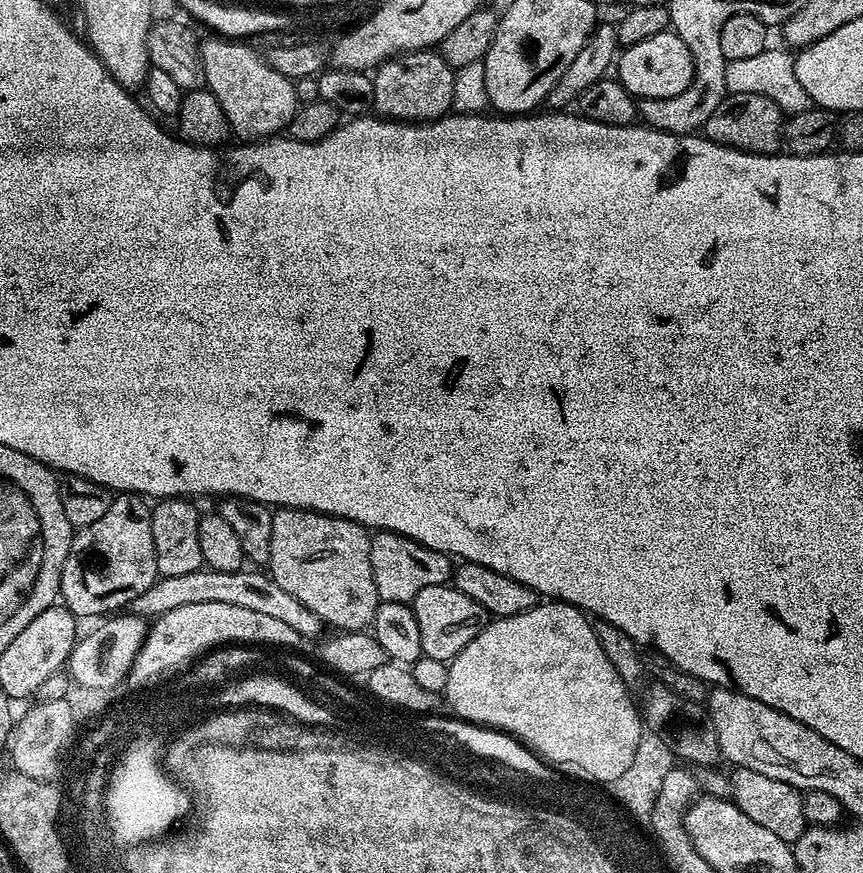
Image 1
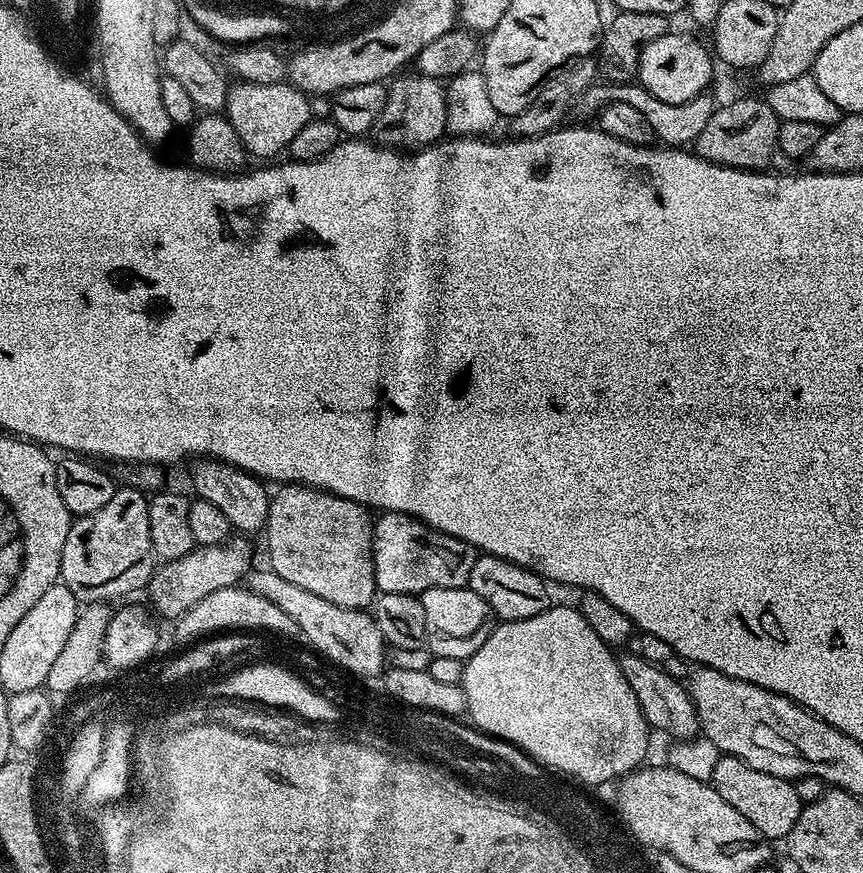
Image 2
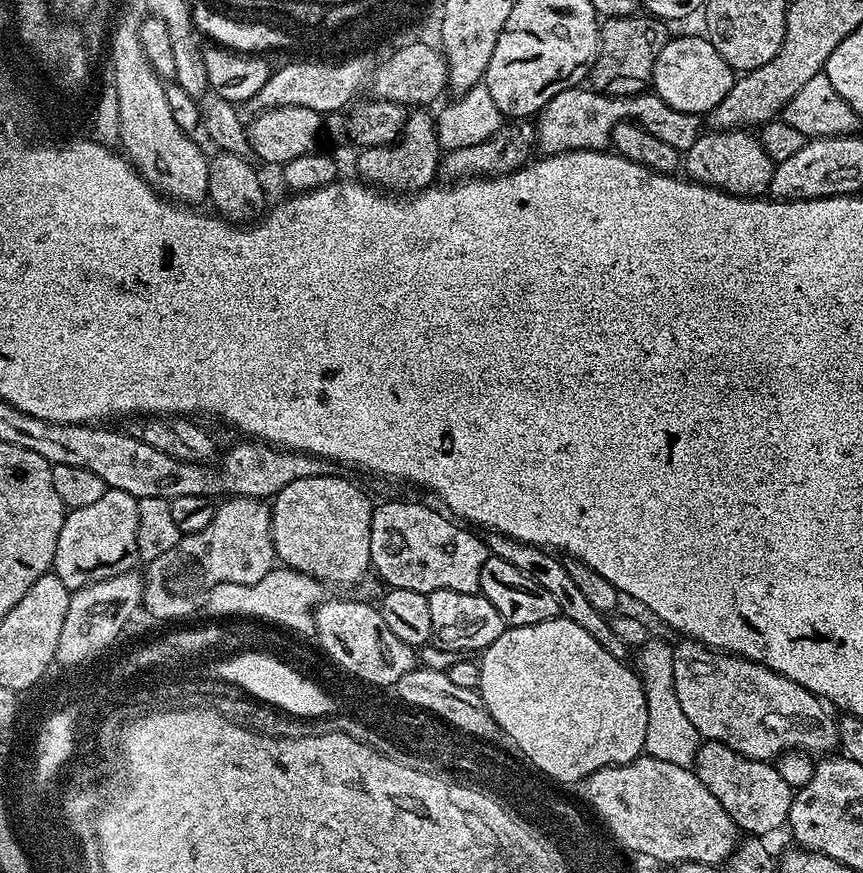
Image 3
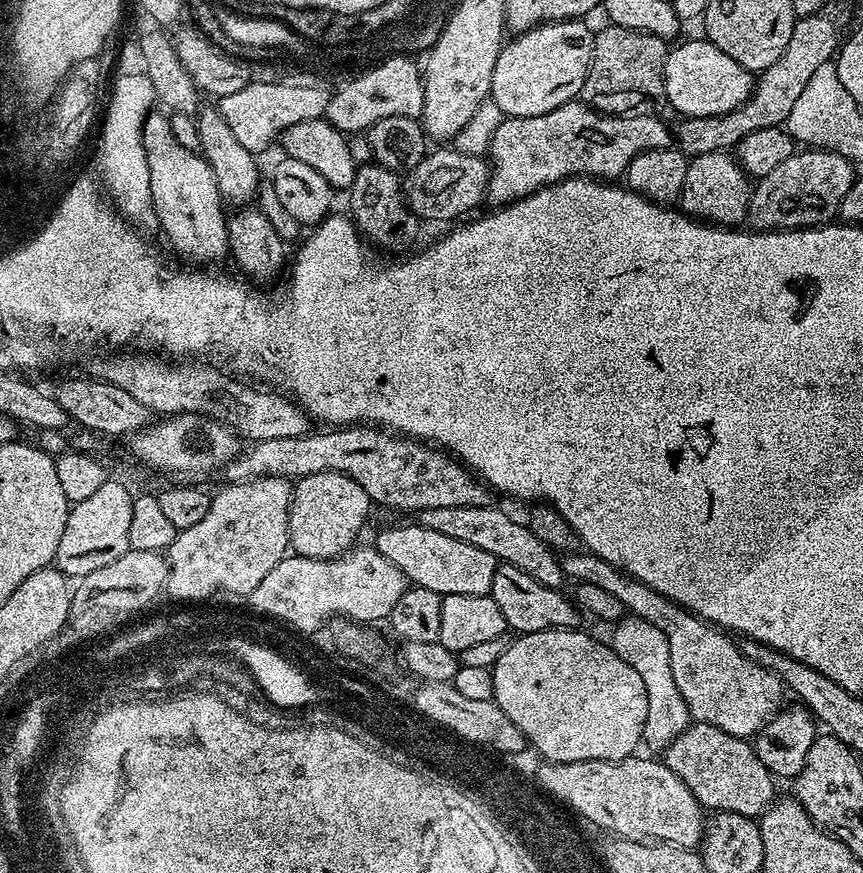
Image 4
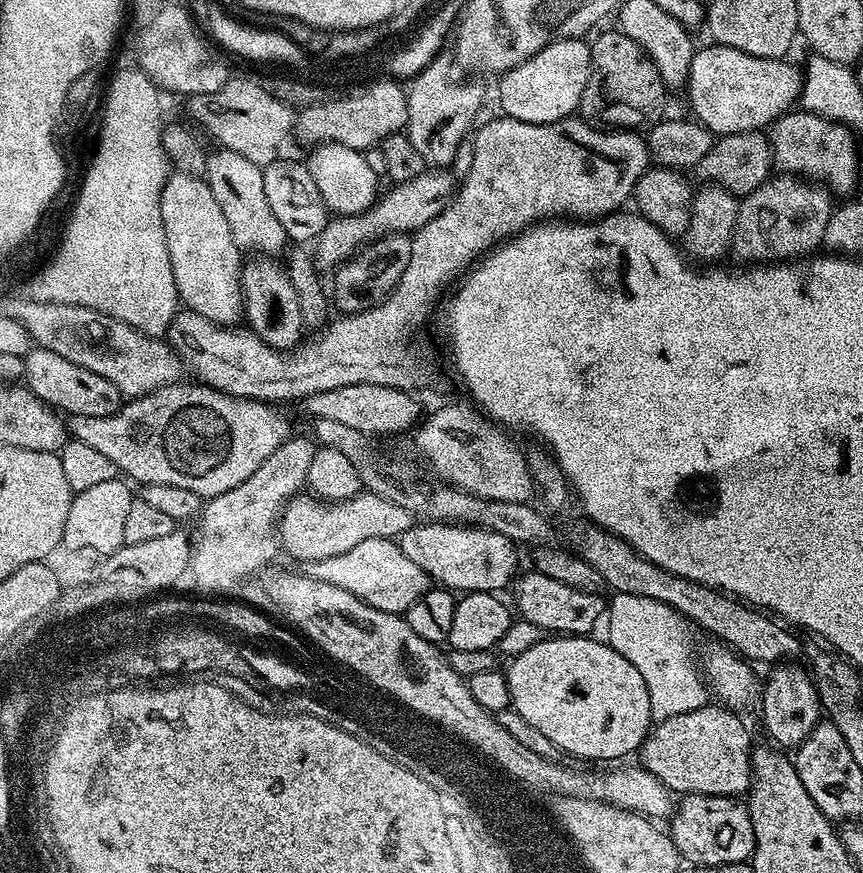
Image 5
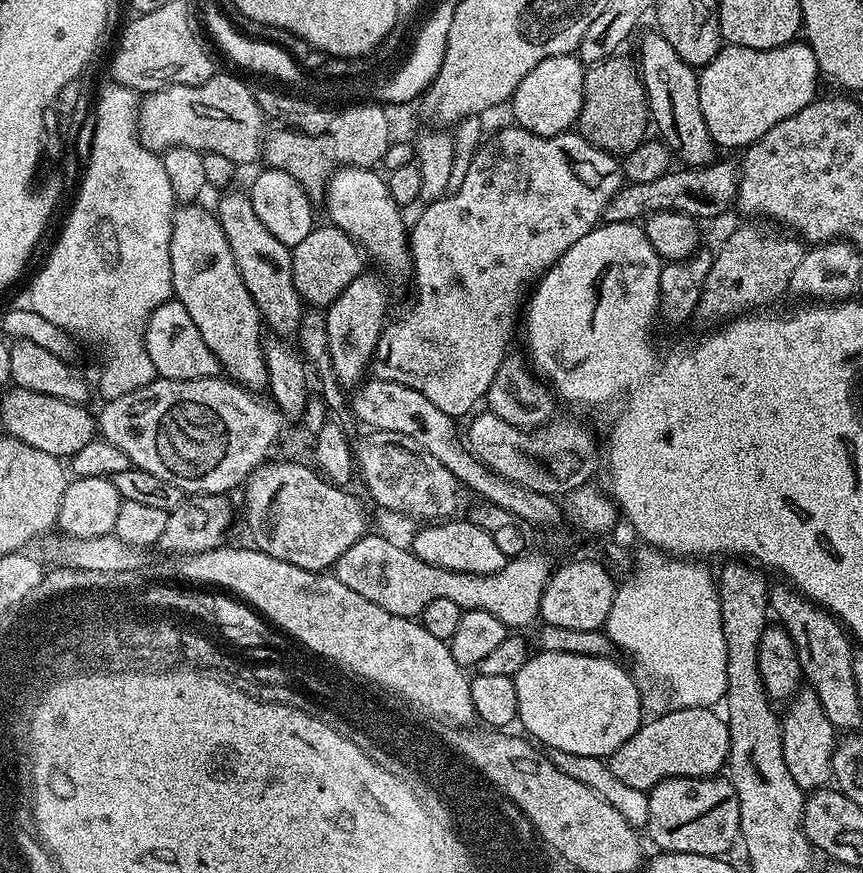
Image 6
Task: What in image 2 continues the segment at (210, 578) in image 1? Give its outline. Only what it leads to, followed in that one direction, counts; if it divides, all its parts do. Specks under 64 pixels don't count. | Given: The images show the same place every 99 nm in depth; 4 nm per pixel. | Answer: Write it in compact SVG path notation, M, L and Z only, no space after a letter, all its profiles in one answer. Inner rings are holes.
M271 567L258 568L248 573L246 587L274 602L278 610L289 616L295 624L295 631L301 632L325 661L333 660L338 667L356 676L379 677L385 671L386 641L382 630L367 611L334 606L334 602L326 602L326 598L318 598L318 594L310 594L310 590L302 590L302 586L294 586L294 582L286 582L286 578L273 572Z

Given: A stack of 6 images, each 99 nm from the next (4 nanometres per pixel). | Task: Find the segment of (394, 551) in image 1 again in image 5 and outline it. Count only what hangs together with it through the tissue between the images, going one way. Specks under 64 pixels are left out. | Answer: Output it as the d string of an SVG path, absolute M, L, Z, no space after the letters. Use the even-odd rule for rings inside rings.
M417 522L413 528L403 532L398 543L406 558L416 563L422 570L426 570L429 581L435 582L439 587L451 590L456 594L466 592L495 592L503 593L513 583L517 575L516 552L517 545L497 532L479 526L463 526L458 522Z

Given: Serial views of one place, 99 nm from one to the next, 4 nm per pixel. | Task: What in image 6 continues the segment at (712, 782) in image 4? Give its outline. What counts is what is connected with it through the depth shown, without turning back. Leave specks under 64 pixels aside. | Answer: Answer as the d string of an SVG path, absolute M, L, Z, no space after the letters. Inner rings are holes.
M679 708L648 719L614 755L607 757L610 770L626 786L648 792L666 778L715 776L725 771L731 744L728 721L721 713L719 716L712 708Z

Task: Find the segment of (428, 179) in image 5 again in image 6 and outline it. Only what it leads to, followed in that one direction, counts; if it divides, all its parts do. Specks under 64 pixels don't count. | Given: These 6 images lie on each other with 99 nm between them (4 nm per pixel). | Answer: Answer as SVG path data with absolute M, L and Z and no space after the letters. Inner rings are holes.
M313 227L302 242L291 245L294 286L301 301L316 310L327 309L334 298L338 298L338 294L342 294L342 290L346 290L346 286L350 286L350 282L361 276L366 268L366 256L360 245L355 244L341 228L327 227Z

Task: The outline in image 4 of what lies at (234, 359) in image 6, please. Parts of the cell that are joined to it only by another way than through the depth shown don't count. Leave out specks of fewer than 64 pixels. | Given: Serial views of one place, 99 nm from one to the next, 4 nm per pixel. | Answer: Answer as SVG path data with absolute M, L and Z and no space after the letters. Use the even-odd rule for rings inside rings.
M159 111L148 113L142 130L146 166L150 166L150 198L154 220L157 225L160 223L165 238L172 243L172 248L178 255L193 260L188 261L193 265L208 266L204 264L212 264L229 255L225 205L222 203L214 172L210 170L204 157L199 151L182 146L182 142L174 138L171 119L163 111Z

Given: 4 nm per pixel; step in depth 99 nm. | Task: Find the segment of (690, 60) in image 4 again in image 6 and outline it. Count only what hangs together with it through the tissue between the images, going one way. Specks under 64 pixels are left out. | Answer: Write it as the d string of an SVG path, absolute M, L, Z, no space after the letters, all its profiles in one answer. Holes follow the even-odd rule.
M807 42L783 44L770 50L754 50L746 46L724 44L711 62L699 69L700 85L698 102L702 102L702 118L706 118L708 132L721 149L743 150L758 142L766 130L774 130L778 122L798 114L806 105L817 99L816 83L821 83L820 67L814 58L814 50Z

